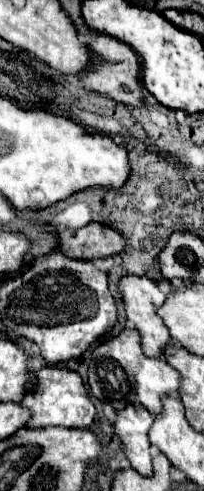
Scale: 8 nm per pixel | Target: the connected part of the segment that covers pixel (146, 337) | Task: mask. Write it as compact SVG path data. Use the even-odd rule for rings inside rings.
M138 275L122 277L120 291L122 291L122 299L124 299L124 307L126 307L128 319L136 325L136 329L138 329L138 333L142 337L142 347L144 347L146 357L162 357L164 355L164 349L172 341L172 337L170 337L170 333L168 333L162 317L158 315L158 309L164 305L166 295L158 289L158 285L152 279L138 277Z

